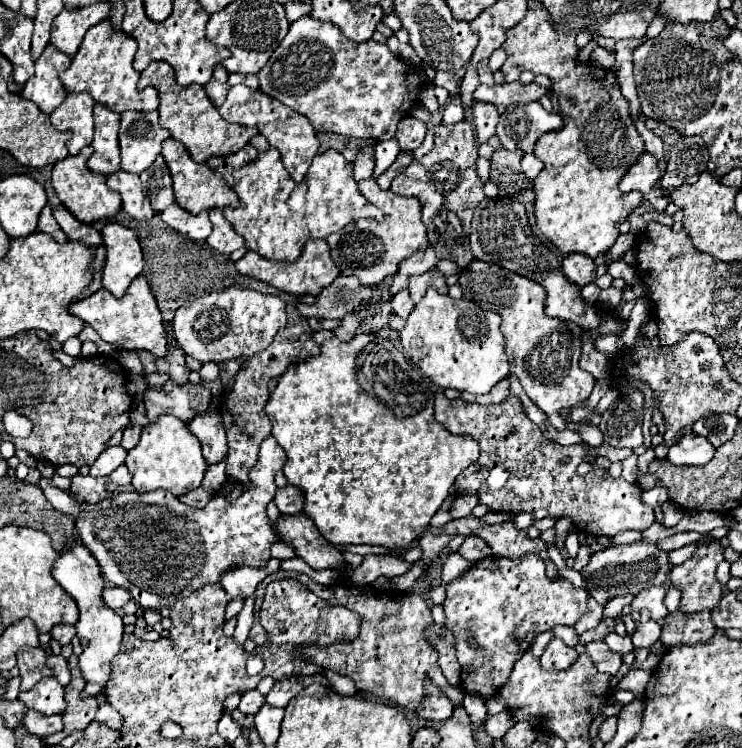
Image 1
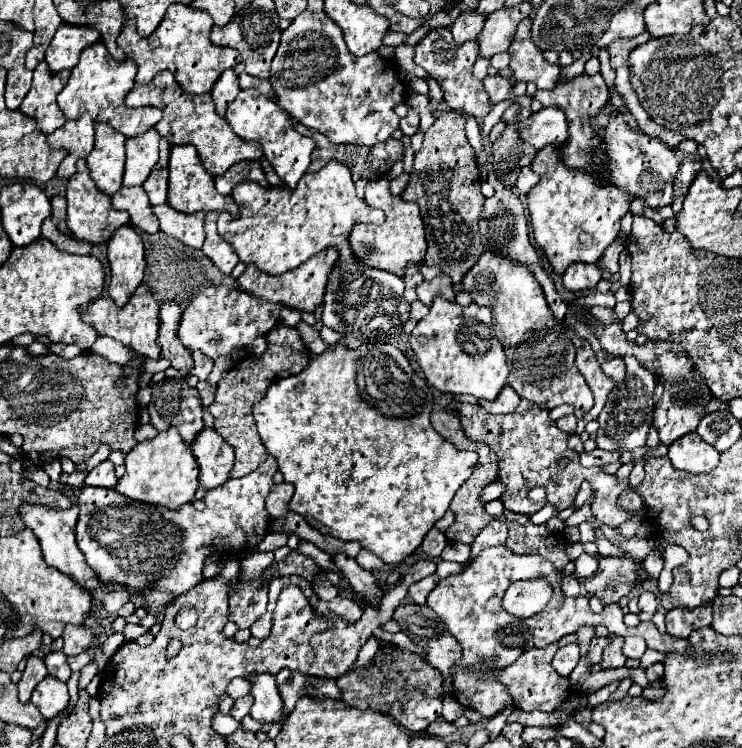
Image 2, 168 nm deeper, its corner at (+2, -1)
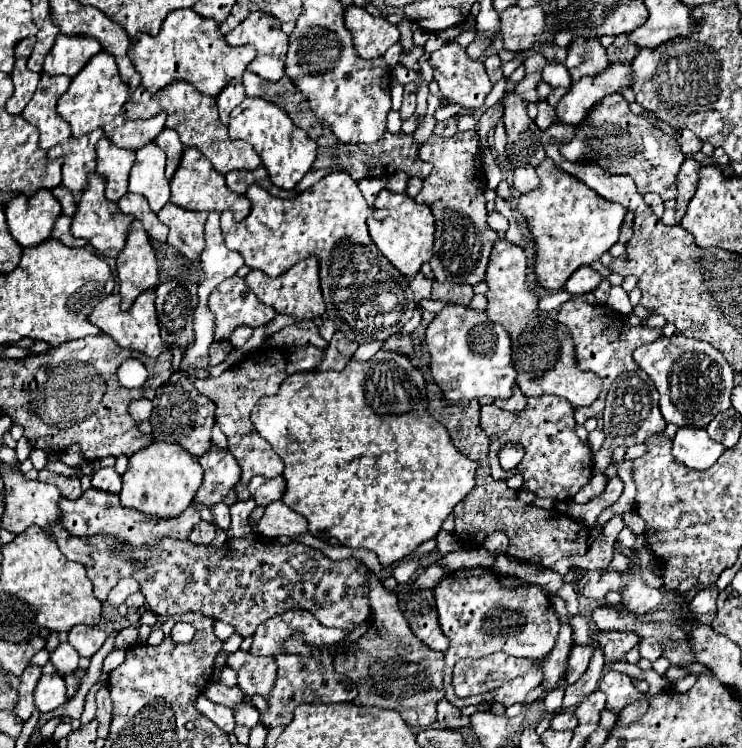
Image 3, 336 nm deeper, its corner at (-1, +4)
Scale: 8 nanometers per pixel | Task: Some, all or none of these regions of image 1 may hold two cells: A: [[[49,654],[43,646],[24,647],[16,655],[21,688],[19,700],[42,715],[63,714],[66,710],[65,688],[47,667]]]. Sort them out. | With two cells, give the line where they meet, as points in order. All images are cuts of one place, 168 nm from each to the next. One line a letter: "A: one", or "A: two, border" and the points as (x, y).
A: two, border (52, 676), (43, 676), (33, 686), (21, 691)

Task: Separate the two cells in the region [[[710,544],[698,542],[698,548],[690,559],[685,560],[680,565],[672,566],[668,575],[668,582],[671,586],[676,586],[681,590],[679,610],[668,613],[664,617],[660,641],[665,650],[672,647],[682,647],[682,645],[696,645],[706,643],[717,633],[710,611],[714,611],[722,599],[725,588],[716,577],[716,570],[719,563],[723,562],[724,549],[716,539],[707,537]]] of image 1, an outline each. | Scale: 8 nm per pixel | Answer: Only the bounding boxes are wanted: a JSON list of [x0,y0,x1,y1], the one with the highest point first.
[[668,537,725,614],[660,611,717,650]]

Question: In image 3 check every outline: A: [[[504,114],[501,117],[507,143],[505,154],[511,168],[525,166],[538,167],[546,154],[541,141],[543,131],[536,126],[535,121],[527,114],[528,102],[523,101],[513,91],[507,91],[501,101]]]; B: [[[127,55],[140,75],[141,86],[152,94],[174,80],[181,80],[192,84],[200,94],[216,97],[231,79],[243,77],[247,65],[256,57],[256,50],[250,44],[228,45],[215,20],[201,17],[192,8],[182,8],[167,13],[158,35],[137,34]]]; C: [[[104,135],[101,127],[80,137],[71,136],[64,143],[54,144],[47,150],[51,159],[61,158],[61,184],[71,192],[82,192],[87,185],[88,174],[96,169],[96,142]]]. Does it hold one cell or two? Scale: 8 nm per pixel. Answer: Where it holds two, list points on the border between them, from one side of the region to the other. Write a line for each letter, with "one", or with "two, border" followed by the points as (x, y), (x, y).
A: one
B: one
C: one

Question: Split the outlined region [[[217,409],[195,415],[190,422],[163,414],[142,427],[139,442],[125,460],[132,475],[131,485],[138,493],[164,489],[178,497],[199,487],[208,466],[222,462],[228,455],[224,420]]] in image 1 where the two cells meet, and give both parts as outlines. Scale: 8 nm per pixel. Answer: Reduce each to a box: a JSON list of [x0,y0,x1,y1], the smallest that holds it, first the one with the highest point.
[[187,408,228,465],[124,414,211,498]]

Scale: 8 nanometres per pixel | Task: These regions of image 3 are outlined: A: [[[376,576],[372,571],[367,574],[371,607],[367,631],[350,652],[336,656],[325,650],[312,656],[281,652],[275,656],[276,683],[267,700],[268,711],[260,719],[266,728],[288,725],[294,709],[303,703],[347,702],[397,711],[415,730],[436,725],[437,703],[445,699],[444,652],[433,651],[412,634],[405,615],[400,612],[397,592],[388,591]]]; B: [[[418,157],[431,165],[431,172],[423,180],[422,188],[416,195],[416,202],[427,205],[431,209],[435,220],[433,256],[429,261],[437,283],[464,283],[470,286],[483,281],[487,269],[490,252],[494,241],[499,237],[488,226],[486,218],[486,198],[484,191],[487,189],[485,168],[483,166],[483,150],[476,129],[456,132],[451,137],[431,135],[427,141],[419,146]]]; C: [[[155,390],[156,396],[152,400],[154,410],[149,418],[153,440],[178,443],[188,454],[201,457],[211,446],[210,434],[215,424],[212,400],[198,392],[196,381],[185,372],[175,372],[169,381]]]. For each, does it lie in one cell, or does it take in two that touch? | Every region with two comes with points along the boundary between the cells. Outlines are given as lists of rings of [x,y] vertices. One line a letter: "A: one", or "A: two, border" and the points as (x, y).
A: two, border (333, 656), (333, 668), (339, 674), (347, 676), (355, 685), (357, 694), (353, 702)
B: one
C: one

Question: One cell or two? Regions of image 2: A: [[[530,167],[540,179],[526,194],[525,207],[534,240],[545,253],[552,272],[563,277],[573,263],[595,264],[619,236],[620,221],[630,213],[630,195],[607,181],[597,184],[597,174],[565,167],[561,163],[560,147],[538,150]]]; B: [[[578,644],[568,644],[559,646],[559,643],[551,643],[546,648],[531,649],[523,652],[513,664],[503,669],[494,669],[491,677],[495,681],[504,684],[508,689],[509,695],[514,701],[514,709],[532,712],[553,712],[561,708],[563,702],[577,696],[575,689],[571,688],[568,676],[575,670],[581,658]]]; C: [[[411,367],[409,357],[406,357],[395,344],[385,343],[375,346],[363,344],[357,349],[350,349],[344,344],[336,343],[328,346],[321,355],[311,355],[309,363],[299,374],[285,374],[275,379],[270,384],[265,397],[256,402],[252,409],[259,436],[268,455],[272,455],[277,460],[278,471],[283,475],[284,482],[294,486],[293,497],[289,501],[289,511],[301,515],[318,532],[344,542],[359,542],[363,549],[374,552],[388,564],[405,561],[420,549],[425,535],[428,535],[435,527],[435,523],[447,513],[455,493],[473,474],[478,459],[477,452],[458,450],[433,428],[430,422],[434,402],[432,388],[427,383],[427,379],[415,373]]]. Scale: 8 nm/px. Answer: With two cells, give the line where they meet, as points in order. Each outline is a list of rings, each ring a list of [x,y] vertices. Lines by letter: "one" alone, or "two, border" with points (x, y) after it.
A: one
B: two, border (559, 646), (553, 654), (551, 665), (559, 674), (567, 677)
C: one

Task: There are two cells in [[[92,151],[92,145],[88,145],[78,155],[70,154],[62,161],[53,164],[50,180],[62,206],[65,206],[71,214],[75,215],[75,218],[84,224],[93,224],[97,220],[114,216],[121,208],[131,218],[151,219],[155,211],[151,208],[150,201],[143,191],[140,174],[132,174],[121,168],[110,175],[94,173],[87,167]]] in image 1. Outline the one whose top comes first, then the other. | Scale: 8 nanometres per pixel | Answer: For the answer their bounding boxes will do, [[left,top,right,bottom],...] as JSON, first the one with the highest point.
[[50,145,122,224],[106,168,155,220]]

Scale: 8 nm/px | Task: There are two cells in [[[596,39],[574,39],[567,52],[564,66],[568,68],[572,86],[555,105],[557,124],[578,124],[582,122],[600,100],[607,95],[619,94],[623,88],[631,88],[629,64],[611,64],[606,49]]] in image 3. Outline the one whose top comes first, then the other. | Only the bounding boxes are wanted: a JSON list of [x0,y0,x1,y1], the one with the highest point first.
[[564,39,610,84],[555,63,631,124]]

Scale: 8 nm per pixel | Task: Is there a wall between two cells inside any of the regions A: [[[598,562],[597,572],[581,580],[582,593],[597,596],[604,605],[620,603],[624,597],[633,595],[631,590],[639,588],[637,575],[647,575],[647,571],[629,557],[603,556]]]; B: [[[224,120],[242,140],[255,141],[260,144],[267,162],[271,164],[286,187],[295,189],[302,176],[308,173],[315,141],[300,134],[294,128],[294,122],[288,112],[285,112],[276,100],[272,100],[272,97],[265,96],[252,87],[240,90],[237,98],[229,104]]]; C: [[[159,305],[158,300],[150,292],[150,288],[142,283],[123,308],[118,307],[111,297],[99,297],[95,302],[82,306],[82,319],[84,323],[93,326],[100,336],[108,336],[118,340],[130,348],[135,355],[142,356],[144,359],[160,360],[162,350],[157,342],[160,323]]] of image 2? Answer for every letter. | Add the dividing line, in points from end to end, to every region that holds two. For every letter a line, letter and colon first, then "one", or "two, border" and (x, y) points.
A: one
B: one
C: one

